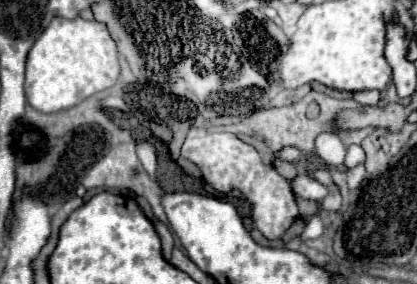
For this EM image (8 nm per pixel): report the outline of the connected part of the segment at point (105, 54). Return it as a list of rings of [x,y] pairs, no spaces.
[[[54,18],[28,52],[24,90],[28,104],[34,110],[54,114],[112,88],[118,80],[118,74],[118,50],[108,34],[106,24],[84,18]]]

